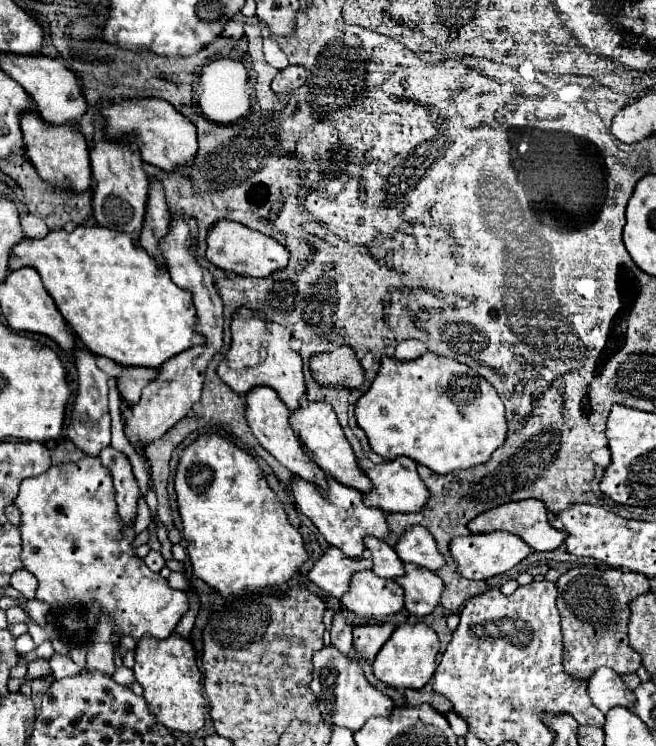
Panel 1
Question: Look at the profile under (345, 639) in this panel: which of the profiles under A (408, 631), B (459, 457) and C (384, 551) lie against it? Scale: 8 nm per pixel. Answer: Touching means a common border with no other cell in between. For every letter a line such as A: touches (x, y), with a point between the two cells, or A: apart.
A: apart
B: apart
C: apart

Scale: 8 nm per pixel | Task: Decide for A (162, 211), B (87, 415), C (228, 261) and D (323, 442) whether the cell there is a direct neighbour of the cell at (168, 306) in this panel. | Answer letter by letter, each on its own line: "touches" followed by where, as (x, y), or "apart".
A: touches (149, 254)
B: touches (92, 351)
C: apart
D: apart

